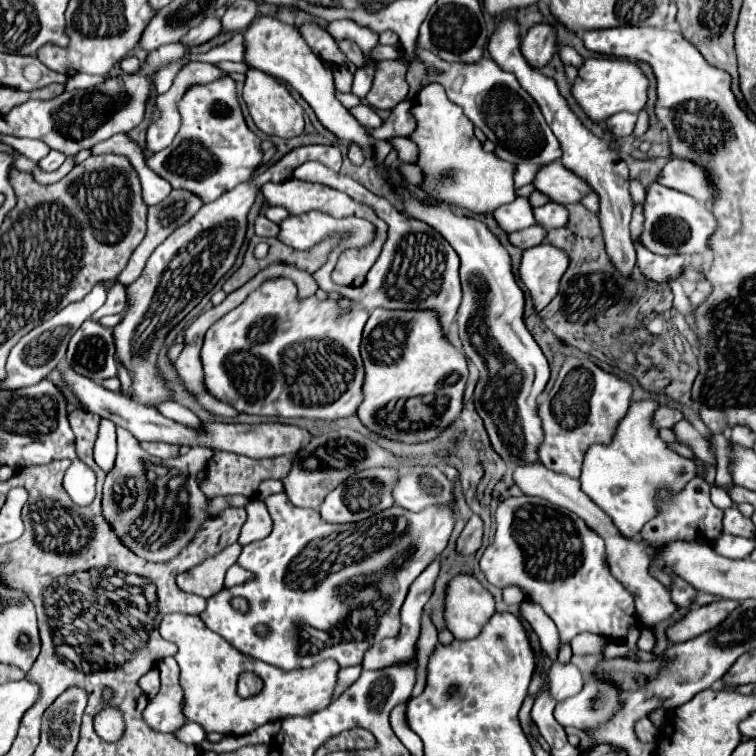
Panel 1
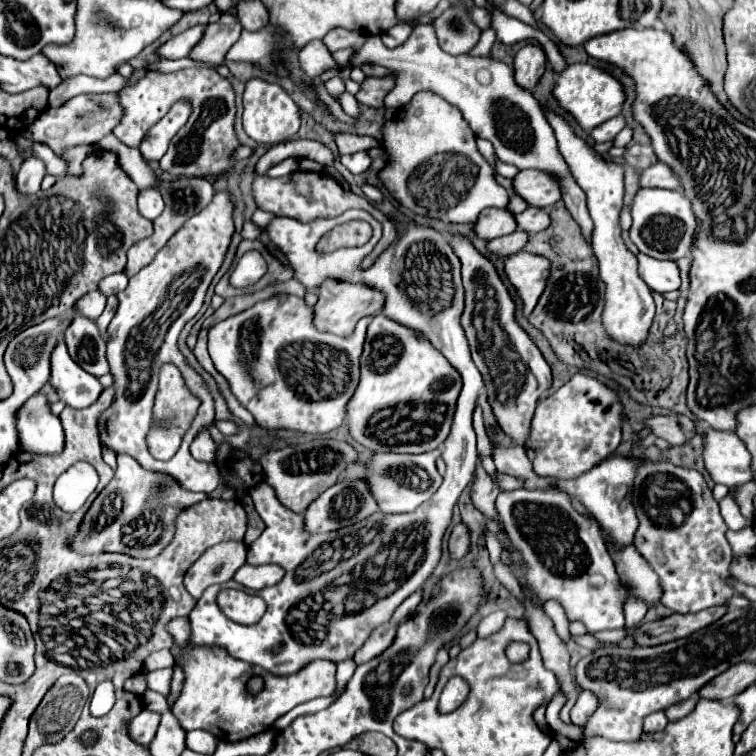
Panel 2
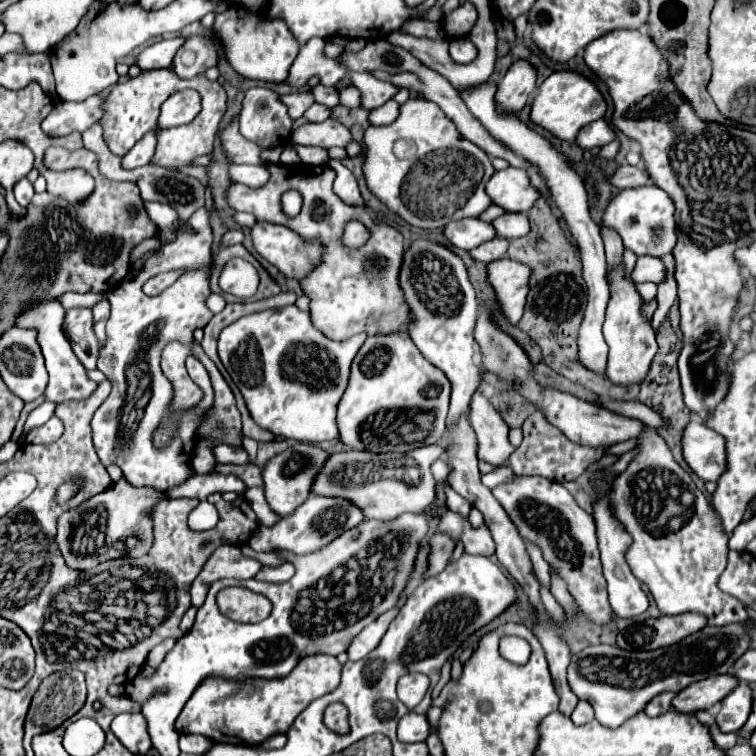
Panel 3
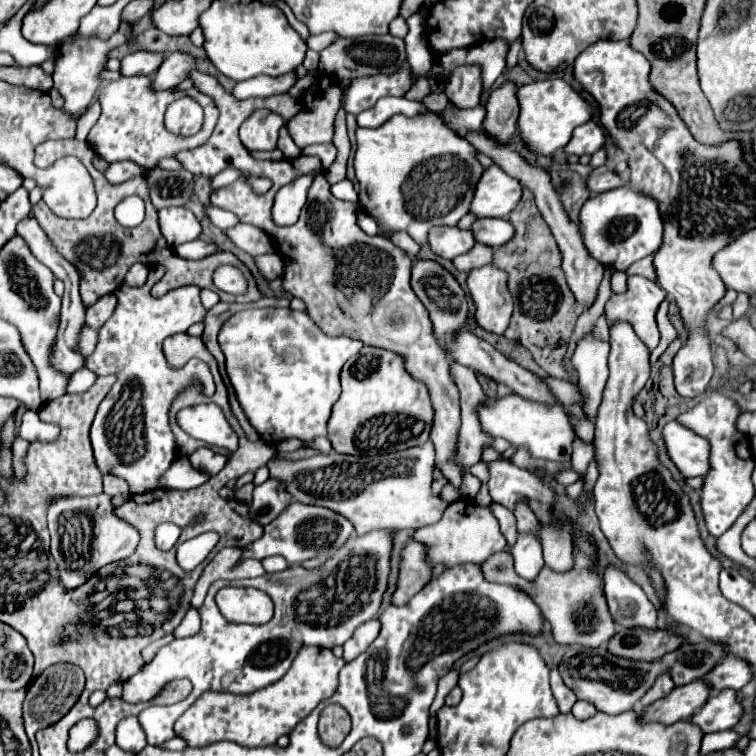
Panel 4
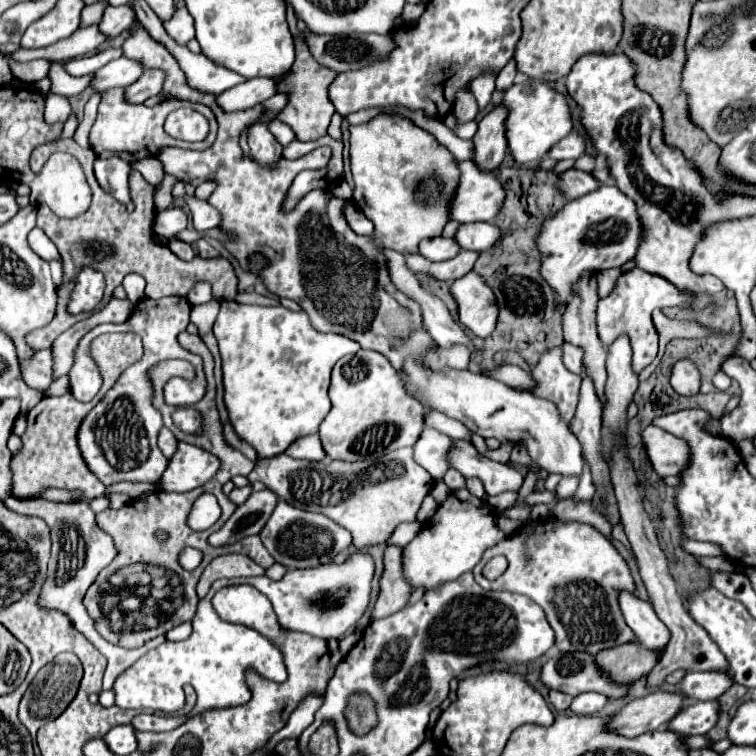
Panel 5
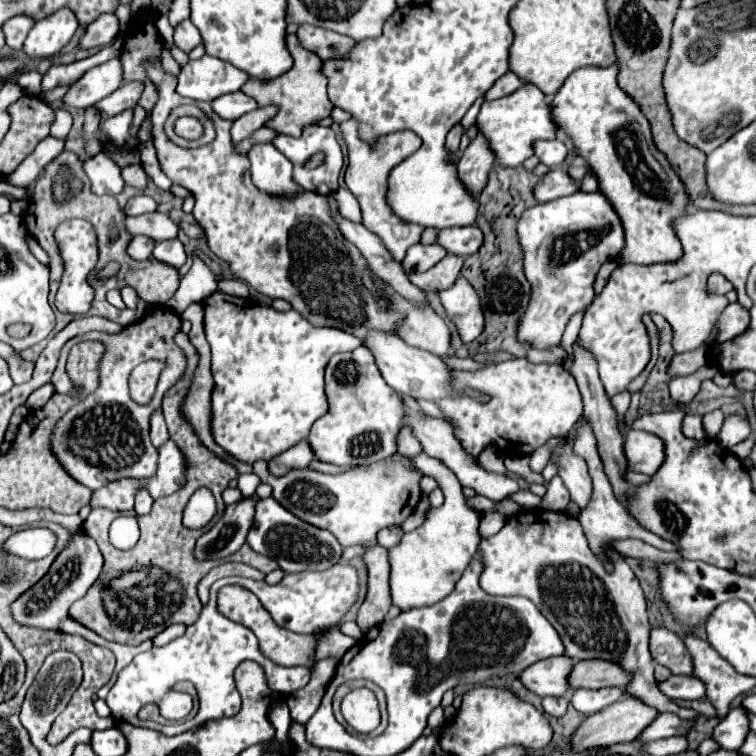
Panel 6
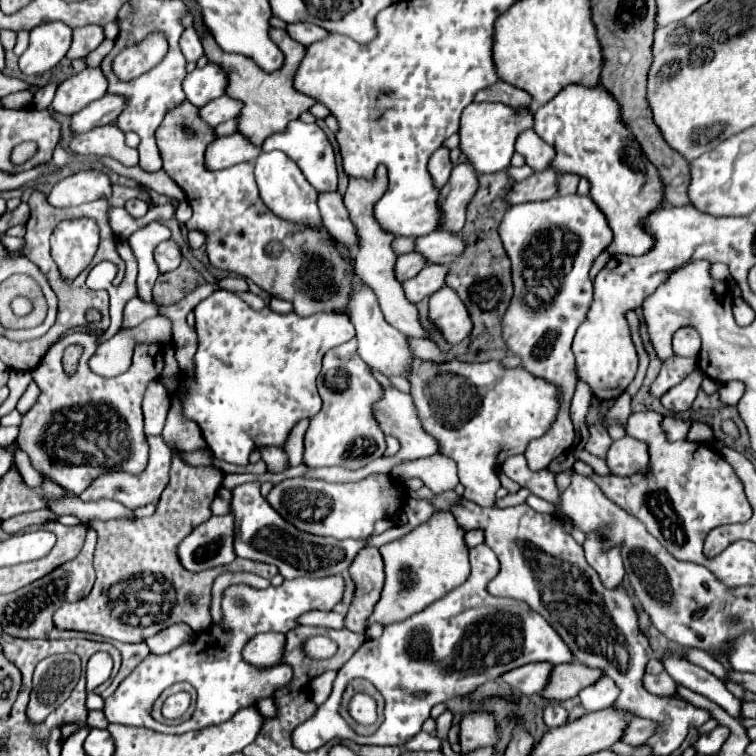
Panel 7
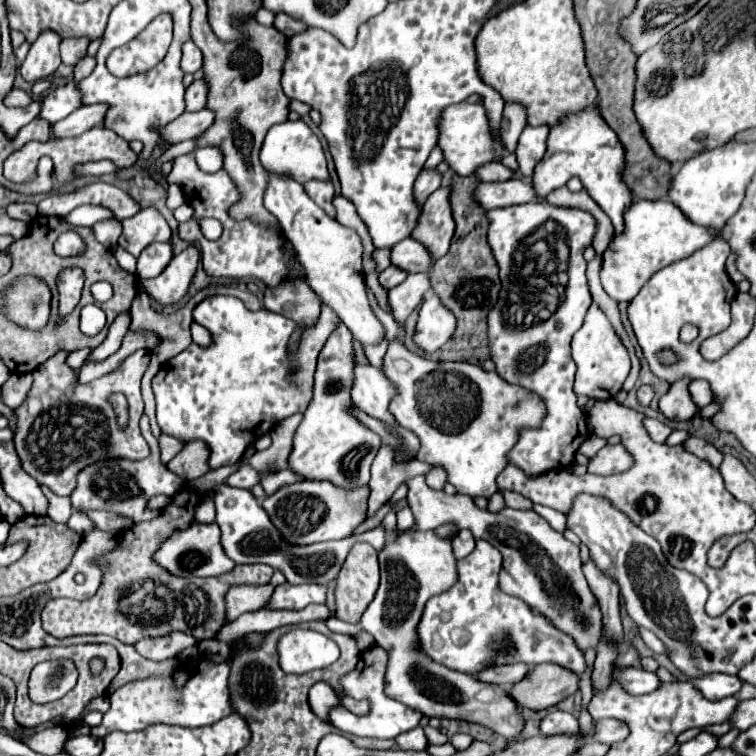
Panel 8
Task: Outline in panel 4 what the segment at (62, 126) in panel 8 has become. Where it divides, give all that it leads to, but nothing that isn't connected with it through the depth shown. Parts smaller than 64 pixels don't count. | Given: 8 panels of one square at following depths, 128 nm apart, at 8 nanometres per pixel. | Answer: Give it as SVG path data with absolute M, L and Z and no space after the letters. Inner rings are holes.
M172 52L166 56L162 66L158 68L154 76L154 88L166 90L178 86L182 80L188 78L188 74L196 68L196 58L188 52Z

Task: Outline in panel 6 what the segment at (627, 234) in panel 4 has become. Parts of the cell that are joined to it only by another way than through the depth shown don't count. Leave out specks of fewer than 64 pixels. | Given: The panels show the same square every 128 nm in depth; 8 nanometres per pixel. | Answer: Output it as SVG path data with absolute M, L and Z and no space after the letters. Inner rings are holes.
M578 190L572 196L564 196L546 204L538 204L526 210L518 220L518 236L524 250L524 274L532 284L532 302L526 308L526 314L520 318L518 338L530 342L534 348L544 350L554 344L560 344L562 332L572 318L572 314L584 310L594 298L594 278L600 266L620 254L624 248L624 226L620 216L608 198L598 192L582 192Z

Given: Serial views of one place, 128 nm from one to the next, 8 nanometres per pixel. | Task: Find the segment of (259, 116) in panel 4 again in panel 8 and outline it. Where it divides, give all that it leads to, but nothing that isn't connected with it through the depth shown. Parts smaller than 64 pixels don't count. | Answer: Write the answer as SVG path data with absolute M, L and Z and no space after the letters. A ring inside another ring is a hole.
M268 172L264 206L270 214L276 216L284 236L294 244L298 260L306 270L310 288L342 318L342 322L350 328L350 332L362 346L380 344L386 338L386 330L376 318L368 300L362 272L362 244L358 234L326 216L324 210L320 210L320 206L316 206L312 198L308 198L304 186L288 174Z

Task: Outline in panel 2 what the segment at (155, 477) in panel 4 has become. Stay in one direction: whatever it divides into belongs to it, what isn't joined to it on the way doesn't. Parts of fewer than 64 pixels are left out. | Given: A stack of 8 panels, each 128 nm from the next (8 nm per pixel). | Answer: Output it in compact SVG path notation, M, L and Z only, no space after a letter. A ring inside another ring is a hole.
M216 192L212 202L200 210L196 216L192 216L172 238L170 242L166 242L166 246L162 246L162 250L158 250L158 254L154 256L154 260L142 268L136 276L130 278L126 290L122 290L118 294L118 312L116 316L112 318L110 326L108 326L108 364L110 364L110 372L116 380L116 398L112 402L112 406L100 416L100 422L102 422L102 430L98 426L98 432L100 432L100 440L102 444L110 446L116 454L120 452L126 452L130 456L134 456L144 468L148 470L156 470L156 472L166 472L170 476L174 476L182 488L186 490L192 490L192 492L214 492L220 484L220 470L216 464L204 464L204 462L198 462L190 456L190 444L194 440L194 436L198 434L200 428L204 426L210 426L214 422L214 406L212 406L212 398L206 390L206 386L202 384L202 378L184 364L184 358L182 354L178 352L178 346L176 346L176 340L178 340L178 334L180 330L184 328L184 324L196 316L196 312L202 308L202 302L204 302L204 296L206 296L206 290L212 282L212 278L216 276L216 272L220 270L222 262L224 262L224 256L228 252L228 246L232 242L232 234L234 234L234 202L230 198L230 192ZM164 364L174 364L180 372L182 372L182 378L184 378L184 384L186 388L190 390L190 394L194 394L196 398L202 398L202 404L198 406L198 414L194 416L190 428L186 430L186 434L182 436L182 444L178 448L178 452L168 460L168 462L162 462L162 460L156 460L150 452L148 452L148 444L146 444L146 434L150 432L152 424L154 424L154 418L152 418L152 406L154 406L154 394L156 394L156 388L158 388L158 372Z

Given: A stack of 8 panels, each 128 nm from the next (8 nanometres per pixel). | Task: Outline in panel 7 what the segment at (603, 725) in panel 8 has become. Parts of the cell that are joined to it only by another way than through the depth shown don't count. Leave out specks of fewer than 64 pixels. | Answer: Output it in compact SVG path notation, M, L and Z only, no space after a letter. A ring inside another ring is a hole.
M634 716L632 722L628 722L628 728L626 728L624 736L622 736L622 742L628 742L632 746L640 746L640 744L648 742L648 738L652 734L656 734L656 722Z

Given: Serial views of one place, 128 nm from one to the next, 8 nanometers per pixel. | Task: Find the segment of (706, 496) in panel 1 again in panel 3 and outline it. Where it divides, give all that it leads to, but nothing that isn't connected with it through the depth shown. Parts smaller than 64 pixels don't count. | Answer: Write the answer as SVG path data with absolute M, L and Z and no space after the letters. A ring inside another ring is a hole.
M648 428L638 438L640 454L630 462L630 466L612 482L610 500L618 520L632 534L632 546L626 552L626 560L632 568L632 574L648 586L652 592L660 614L682 614L682 612L702 612L708 616L710 626L724 626L730 622L746 622L748 614L744 604L730 594L724 594L718 588L718 578L726 568L728 556L728 534L716 516L712 502L704 496L702 490L694 484L688 472L672 458L666 442Z

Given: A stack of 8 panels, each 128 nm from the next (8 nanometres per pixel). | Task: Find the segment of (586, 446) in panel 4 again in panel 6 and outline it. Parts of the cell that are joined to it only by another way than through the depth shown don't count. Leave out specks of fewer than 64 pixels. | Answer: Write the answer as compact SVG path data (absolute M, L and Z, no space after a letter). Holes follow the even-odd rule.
M552 478L548 484L548 492L542 496L540 508L544 510L554 510L554 512L564 512L566 504L570 502L568 498L568 488L560 478Z

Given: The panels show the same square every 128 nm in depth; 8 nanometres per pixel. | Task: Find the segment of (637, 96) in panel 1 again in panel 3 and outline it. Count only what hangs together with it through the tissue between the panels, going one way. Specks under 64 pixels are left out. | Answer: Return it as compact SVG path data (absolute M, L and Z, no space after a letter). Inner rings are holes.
M558 70L558 72L552 72L538 88L538 96L532 102L530 120L534 124L544 126L558 138L572 142L576 140L578 132L584 126L600 120L604 114L606 114L606 100L590 78L586 78L576 70Z

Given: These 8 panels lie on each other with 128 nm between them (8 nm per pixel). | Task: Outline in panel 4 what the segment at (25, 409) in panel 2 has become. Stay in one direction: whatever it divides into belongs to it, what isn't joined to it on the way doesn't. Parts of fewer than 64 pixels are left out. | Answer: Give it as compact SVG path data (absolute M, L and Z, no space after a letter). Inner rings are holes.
M26 412L22 418L20 436L28 442L52 442L60 434L60 428L56 424L40 424L40 418L36 412Z

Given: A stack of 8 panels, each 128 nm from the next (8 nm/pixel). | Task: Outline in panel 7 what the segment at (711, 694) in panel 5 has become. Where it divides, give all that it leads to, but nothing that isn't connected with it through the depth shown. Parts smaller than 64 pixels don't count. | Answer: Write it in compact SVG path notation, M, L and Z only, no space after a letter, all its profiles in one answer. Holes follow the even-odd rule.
M662 672L658 676L644 676L644 688L650 690L652 694L658 696L676 696L678 694L678 684L674 682L674 678L668 672Z

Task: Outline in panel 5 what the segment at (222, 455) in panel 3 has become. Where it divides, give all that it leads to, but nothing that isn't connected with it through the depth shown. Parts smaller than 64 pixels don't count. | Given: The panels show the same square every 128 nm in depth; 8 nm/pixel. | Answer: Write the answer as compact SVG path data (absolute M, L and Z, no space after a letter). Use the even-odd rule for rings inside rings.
M180 442L166 472L162 474L162 490L188 492L206 484L216 470L220 470L220 460L214 454L208 454L188 442Z

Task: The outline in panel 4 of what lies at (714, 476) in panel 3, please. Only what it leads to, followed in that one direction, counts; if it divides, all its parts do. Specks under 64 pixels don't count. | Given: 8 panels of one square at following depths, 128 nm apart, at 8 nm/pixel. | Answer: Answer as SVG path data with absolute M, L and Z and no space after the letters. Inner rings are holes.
M672 420L664 426L664 440L672 462L680 468L686 478L708 474L710 470L710 446L708 440L700 434L692 434L686 426Z

